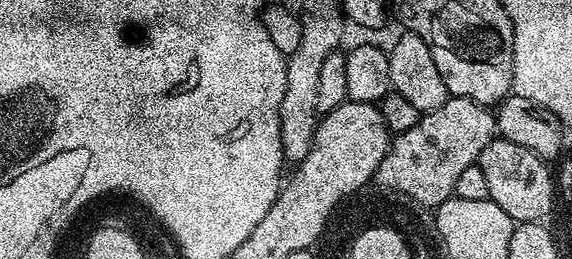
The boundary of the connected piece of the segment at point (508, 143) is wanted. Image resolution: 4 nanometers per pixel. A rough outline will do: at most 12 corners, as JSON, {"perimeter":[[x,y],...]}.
{"perimeter":[[495,136],[475,165],[514,223],[541,222],[555,174],[531,148]]}

